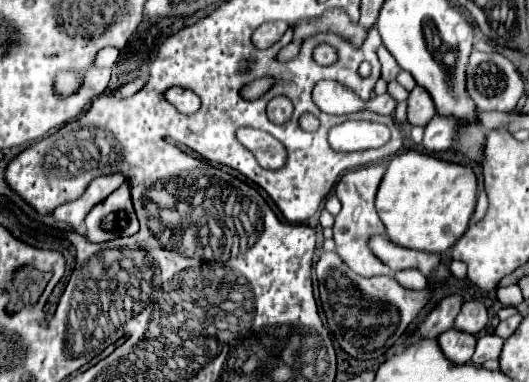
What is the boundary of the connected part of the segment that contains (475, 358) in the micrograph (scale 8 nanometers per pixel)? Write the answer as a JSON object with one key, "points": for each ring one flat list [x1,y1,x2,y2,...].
{"points":[[486,333,486,335,478,337,476,353,472,355,472,363,474,365,482,365,488,359,498,359,502,343,504,343,504,339,498,337,498,335,494,335,494,333]]}

